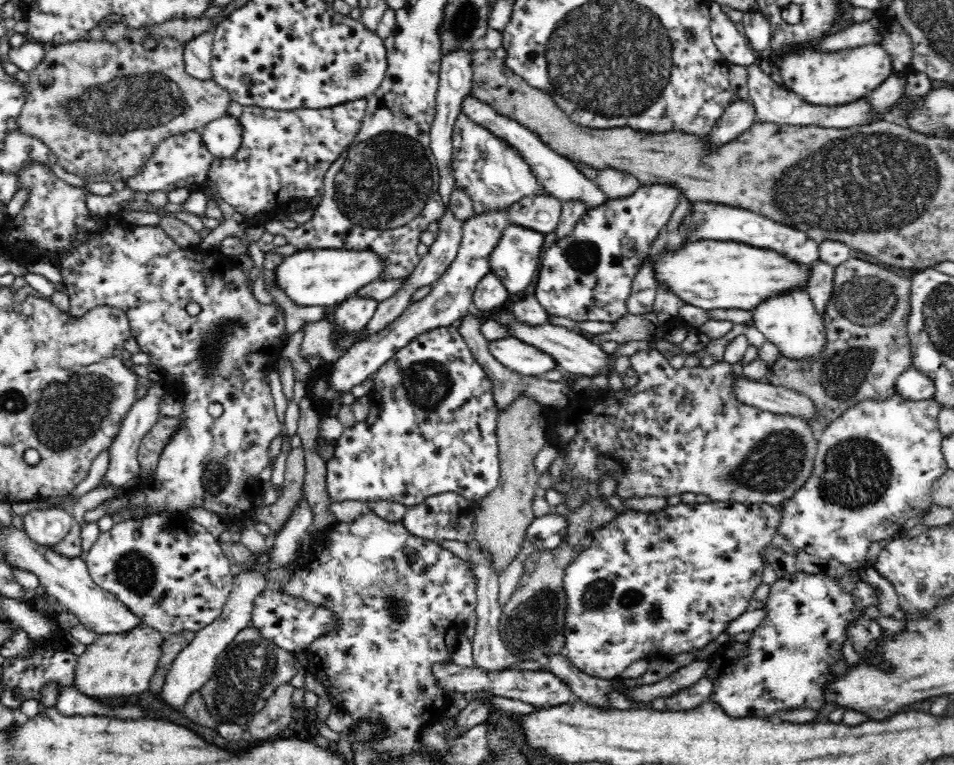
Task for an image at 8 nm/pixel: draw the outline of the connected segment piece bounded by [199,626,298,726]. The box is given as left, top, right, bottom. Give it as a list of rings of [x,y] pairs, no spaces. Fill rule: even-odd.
[[[246,627],[219,654],[215,673],[199,690],[206,709],[218,725],[248,724],[252,717],[264,708],[276,688],[290,683],[296,676],[298,670],[294,665],[294,657],[295,653],[280,648],[276,643],[264,638],[257,628]]]

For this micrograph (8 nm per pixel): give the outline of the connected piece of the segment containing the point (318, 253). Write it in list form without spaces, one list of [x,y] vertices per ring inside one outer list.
[[[337,248],[300,251],[284,258],[274,269],[276,284],[298,306],[329,308],[344,302],[348,297],[384,272],[384,259],[374,251],[354,251]]]

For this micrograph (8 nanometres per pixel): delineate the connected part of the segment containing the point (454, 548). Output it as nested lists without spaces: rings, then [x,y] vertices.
[[[442,540],[439,541],[444,549],[456,554],[467,562],[467,565],[473,570],[475,576],[476,592],[477,592],[477,625],[475,626],[475,635],[473,636],[473,660],[475,666],[483,668],[486,672],[500,672],[504,668],[509,668],[510,665],[525,661],[520,653],[512,652],[506,648],[503,638],[499,631],[499,620],[501,617],[502,608],[498,602],[498,576],[500,572],[496,571],[490,565],[488,555],[478,549],[474,544],[468,545],[466,542],[458,542],[458,540]]]

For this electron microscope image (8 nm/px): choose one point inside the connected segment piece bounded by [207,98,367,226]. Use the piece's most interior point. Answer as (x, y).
(284, 154)

